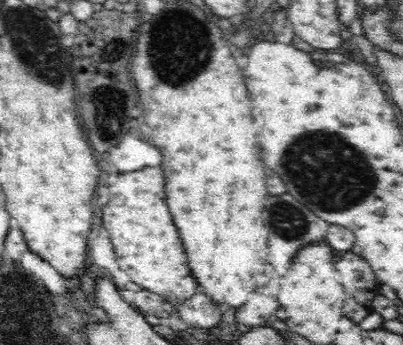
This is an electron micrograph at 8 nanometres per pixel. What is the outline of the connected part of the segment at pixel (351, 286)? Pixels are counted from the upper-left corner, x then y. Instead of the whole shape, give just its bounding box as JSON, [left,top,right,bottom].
[334,250,380,323]

